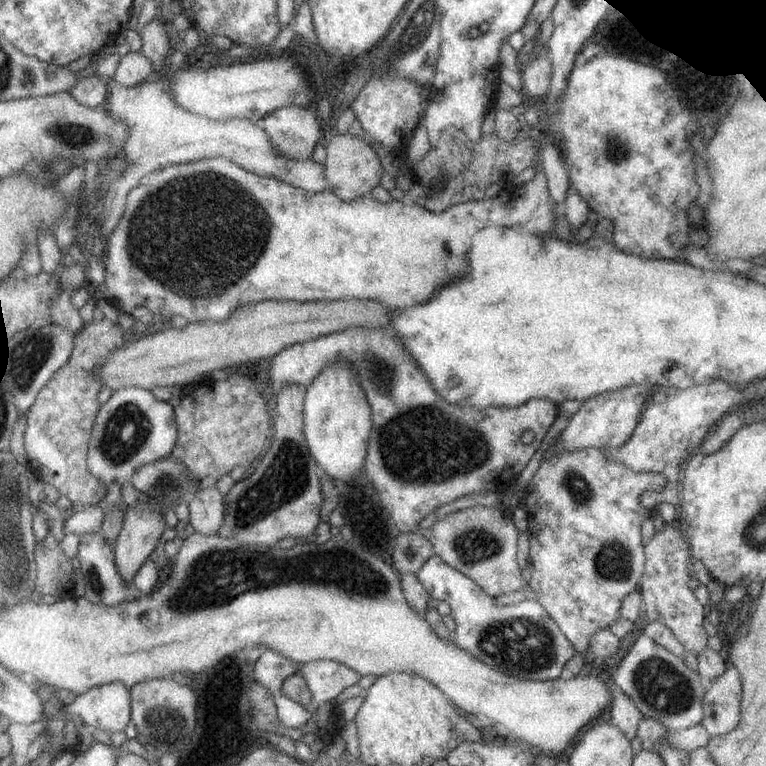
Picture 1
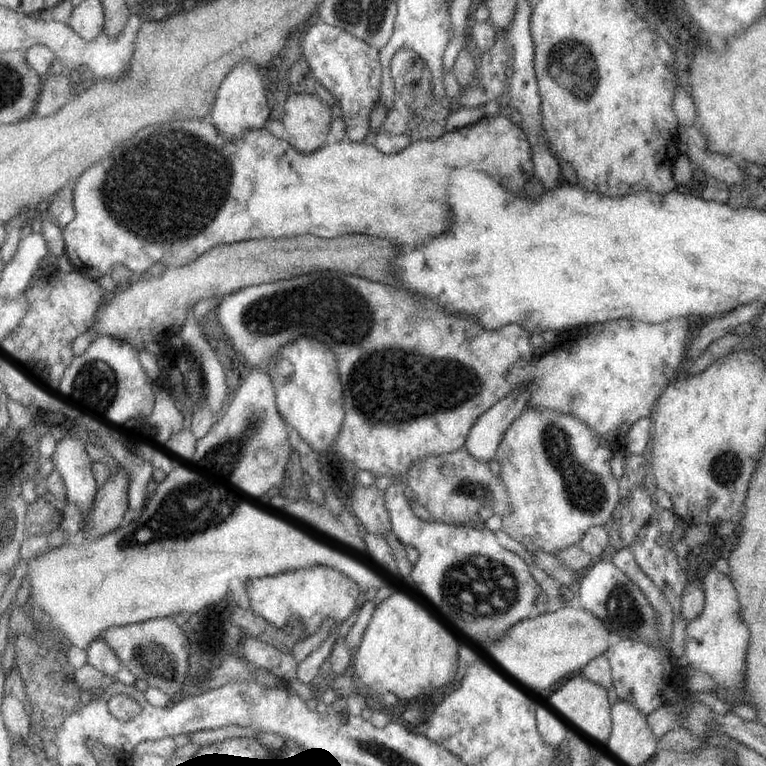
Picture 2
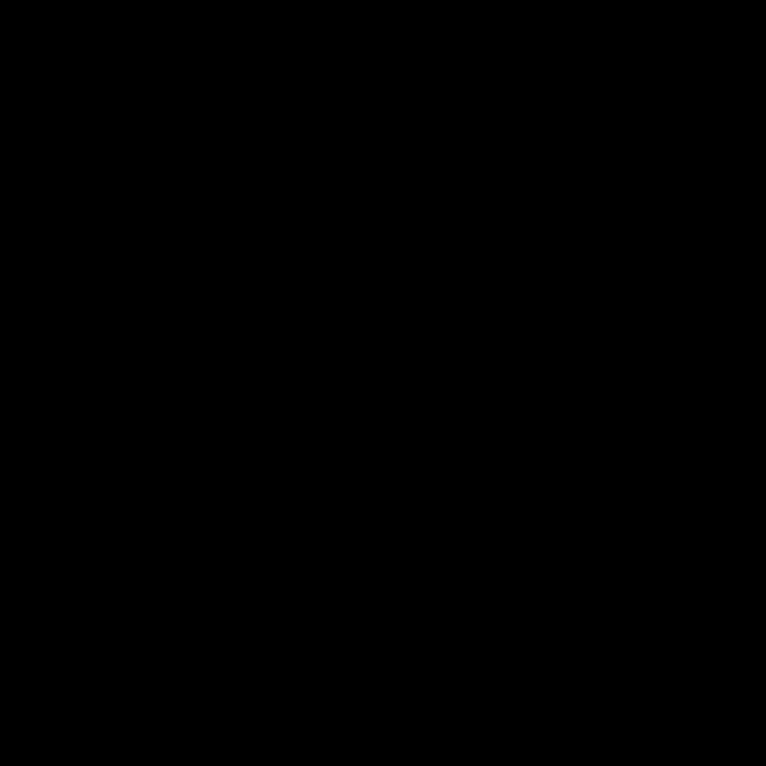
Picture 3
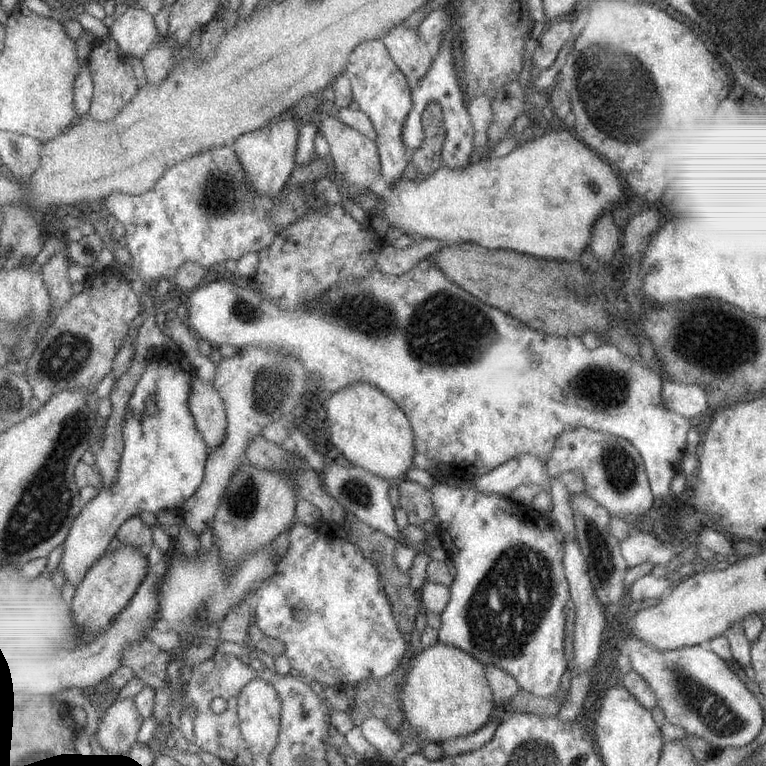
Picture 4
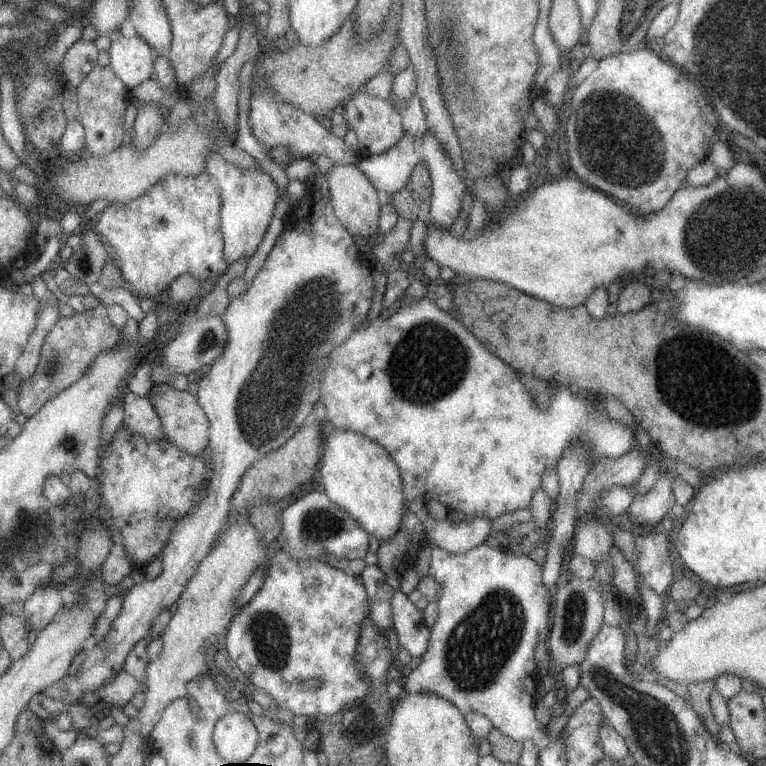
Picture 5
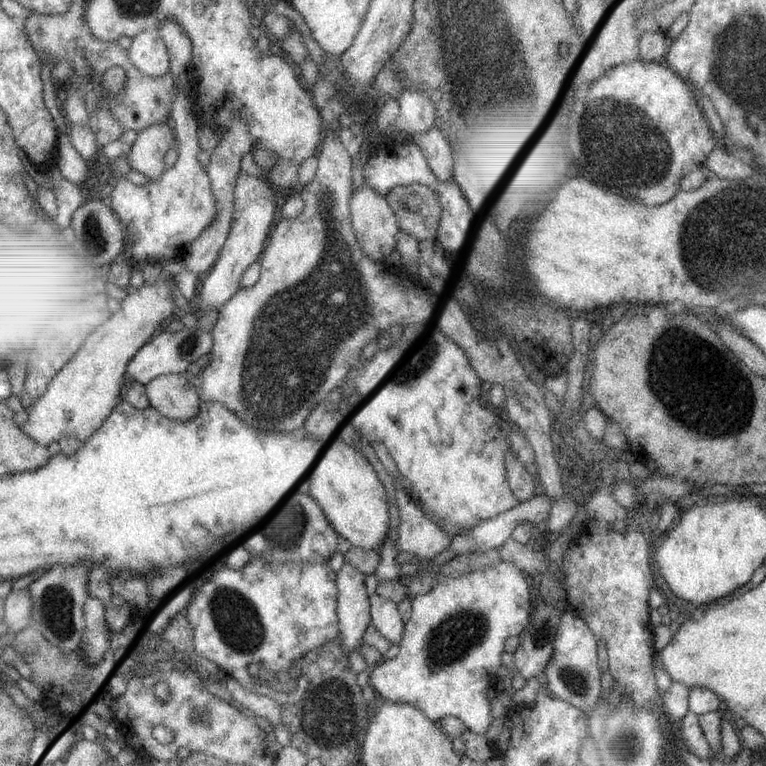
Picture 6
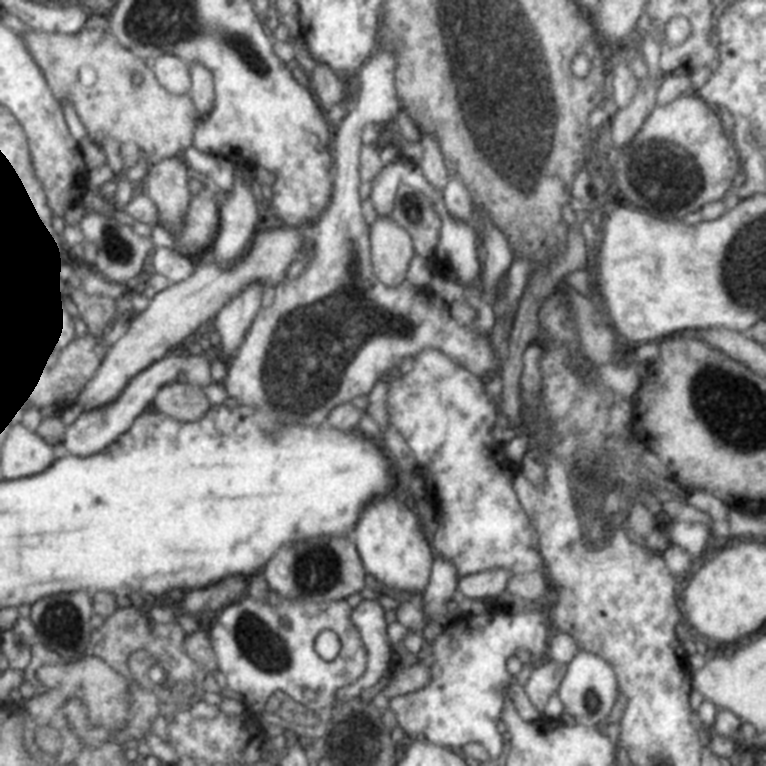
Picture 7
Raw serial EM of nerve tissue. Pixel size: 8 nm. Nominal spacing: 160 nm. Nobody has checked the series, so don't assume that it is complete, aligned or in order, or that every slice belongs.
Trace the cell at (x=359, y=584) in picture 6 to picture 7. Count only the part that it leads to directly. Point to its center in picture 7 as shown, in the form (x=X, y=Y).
(x=369, y=619)

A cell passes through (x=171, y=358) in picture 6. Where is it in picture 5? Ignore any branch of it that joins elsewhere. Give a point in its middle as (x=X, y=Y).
(x=201, y=341)

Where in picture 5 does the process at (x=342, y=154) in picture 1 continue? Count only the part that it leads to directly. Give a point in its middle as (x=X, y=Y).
(x=356, y=205)

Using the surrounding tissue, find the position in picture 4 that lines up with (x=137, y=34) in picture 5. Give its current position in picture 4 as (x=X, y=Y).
(x=142, y=10)

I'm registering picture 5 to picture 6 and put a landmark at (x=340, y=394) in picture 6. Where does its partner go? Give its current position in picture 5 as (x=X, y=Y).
(x=341, y=394)

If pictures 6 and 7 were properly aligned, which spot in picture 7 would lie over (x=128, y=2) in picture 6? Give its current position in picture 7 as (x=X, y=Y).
(x=145, y=17)

